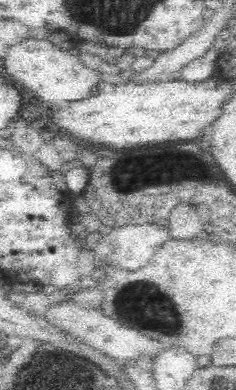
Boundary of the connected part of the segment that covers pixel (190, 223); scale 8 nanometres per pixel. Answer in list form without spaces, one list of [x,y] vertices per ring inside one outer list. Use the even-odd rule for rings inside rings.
[[[179,204],[171,212],[171,222],[164,222],[169,236],[175,240],[193,240],[203,228],[211,228],[208,214],[195,205]],[[169,224],[169,226],[167,226]]]

